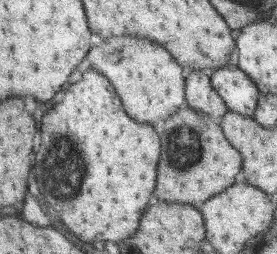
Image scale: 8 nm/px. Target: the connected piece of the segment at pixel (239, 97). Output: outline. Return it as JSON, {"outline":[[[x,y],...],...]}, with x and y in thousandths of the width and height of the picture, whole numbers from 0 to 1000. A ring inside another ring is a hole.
{"outline":[[[848,232],[780,276],[762,315],[773,354],[827,433],[881,461],[917,457],[942,362],[903,303],[866,276]]]}

